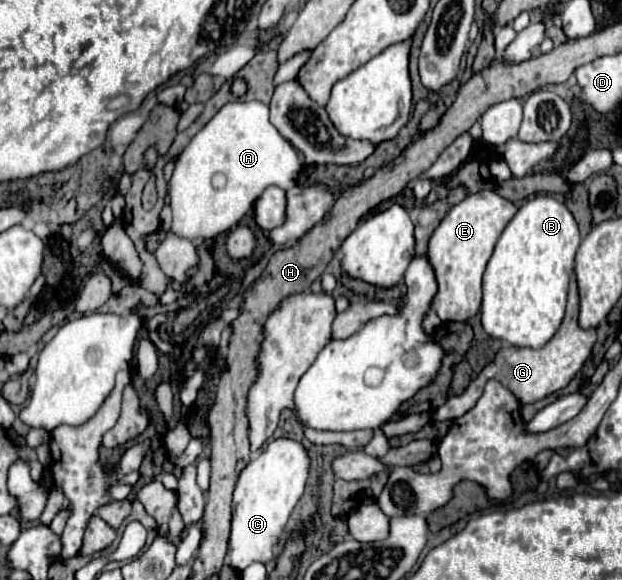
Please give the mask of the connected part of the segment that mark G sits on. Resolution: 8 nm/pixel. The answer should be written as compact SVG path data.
M570 280L570 292L568 292L568 308L566 308L566 316L558 328L558 332L552 336L552 340L534 350L534 348L518 348L518 346L504 346L502 350L498 350L494 362L490 362L480 376L464 390L464 394L460 396L452 396L450 398L450 406L448 402L444 402L436 412L434 412L434 420L442 422L442 420L454 420L456 416L448 416L448 414L464 414L468 408L472 406L472 388L482 388L486 380L494 378L498 382L502 382L502 386L506 386L520 404L534 404L538 400L544 400L546 396L562 390L568 386L568 382L576 376L576 372L584 366L586 358L590 356L590 350L596 342L596 330L582 330L578 326L578 290L576 290L576 280Z

